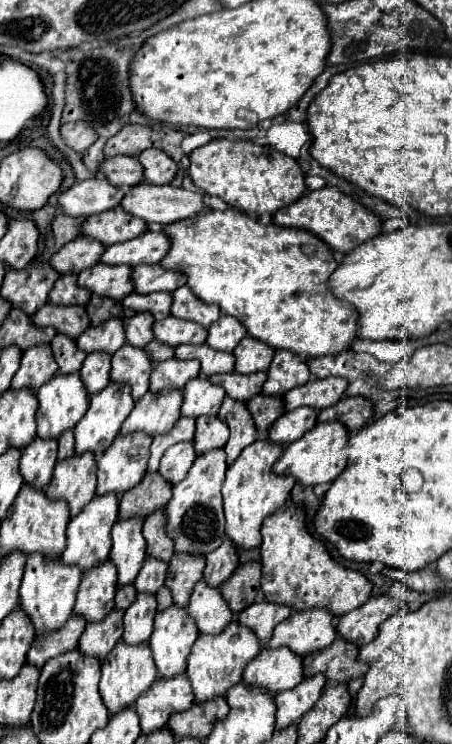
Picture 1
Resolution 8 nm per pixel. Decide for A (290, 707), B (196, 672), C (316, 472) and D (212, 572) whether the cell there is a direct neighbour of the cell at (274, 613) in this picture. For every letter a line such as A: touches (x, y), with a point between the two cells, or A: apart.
A: apart
B: touches (251, 630)
C: apart
D: apart

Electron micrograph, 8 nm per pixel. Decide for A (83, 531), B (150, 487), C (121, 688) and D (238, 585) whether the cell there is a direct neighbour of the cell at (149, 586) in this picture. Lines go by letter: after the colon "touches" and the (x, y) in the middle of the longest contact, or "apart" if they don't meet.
A: apart
B: apart
C: apart
D: apart

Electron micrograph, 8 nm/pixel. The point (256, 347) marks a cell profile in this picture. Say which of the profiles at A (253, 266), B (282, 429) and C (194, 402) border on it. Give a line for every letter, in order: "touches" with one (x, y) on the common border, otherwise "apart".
A: touches (261, 341)
B: apart
C: apart

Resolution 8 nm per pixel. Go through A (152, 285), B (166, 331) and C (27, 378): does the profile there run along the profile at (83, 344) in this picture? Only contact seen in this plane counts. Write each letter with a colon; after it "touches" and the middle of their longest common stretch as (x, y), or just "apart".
A: apart
B: apart
C: apart

